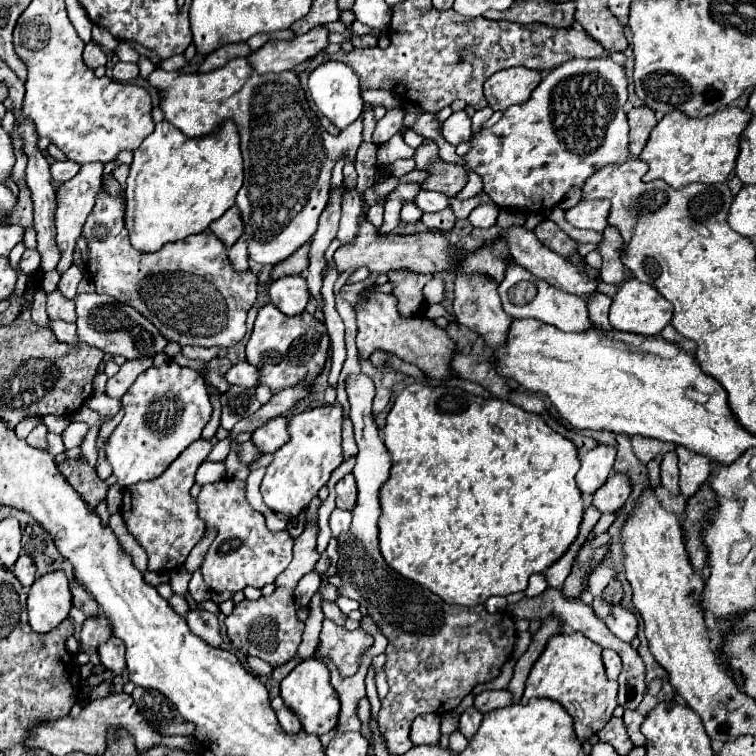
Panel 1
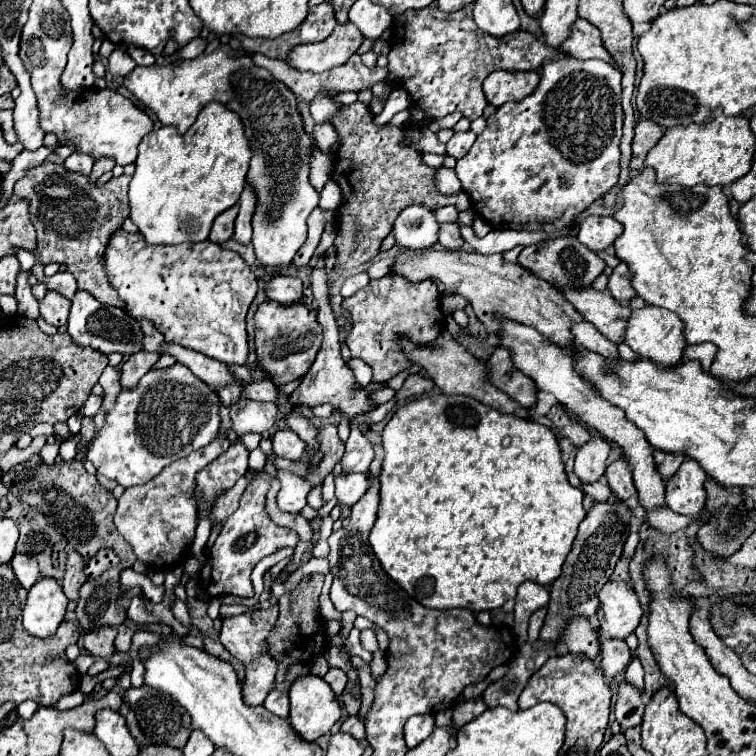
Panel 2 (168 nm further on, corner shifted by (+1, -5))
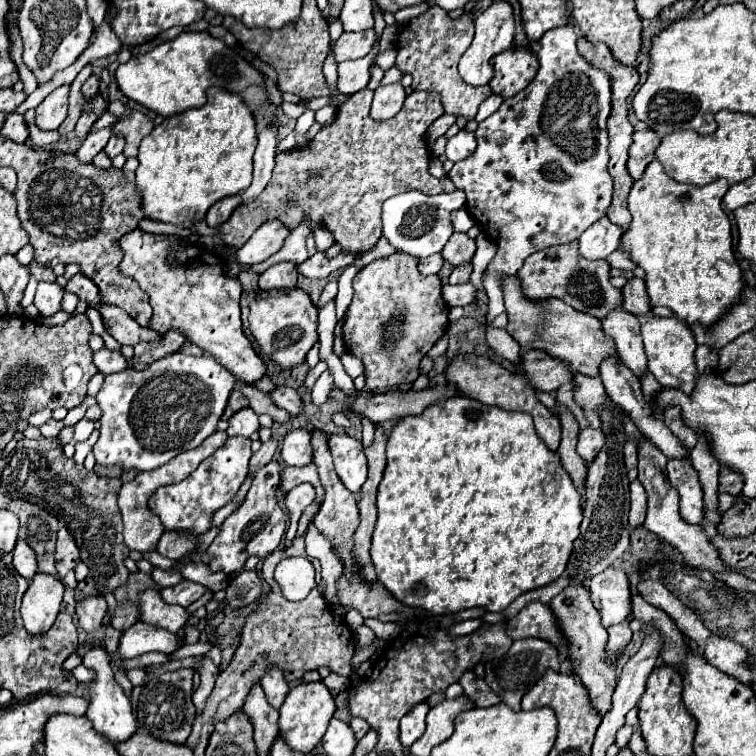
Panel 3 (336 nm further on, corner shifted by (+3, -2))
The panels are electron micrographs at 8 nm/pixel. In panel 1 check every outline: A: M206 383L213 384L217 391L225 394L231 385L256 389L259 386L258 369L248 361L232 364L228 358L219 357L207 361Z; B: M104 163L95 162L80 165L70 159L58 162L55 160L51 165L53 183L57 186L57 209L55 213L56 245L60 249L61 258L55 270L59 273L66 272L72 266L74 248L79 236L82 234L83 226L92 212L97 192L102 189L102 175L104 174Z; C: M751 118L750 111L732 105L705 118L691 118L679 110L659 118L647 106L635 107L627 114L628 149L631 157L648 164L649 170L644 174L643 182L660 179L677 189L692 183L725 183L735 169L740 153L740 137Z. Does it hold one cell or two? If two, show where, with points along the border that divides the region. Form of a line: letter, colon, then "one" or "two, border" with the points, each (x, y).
A: two, border (232, 364), (224, 373), (224, 378), (231, 384)
B: two, border (81, 165), (80, 169), (70, 179), (57, 187)
C: two, border (659, 118), (647, 138), (637, 157)

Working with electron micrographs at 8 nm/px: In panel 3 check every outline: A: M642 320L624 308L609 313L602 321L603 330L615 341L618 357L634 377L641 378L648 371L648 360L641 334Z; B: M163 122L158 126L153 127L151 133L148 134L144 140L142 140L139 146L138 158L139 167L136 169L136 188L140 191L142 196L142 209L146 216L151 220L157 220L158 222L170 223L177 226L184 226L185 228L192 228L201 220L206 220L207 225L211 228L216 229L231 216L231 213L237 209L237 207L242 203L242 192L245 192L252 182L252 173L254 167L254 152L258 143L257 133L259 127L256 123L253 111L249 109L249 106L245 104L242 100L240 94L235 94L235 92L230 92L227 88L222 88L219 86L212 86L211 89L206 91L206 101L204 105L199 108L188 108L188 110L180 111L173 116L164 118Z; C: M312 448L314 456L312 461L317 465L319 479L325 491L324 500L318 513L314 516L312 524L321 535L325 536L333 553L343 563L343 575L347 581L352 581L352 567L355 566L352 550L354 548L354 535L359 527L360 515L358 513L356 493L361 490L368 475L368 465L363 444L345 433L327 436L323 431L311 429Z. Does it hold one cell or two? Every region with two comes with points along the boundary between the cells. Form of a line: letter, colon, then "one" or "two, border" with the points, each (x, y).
A: one
B: two, border (241, 193), (236, 193), (216, 201), (207, 210), (204, 219)
C: two, border (328, 437), (326, 443), (334, 471), (341, 484), (355, 495)

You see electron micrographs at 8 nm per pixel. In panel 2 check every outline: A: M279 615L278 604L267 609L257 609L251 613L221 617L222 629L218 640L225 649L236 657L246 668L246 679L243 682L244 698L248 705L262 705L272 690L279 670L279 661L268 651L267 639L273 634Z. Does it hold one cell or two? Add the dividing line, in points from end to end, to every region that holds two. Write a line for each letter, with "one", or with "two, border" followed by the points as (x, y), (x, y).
A: one

